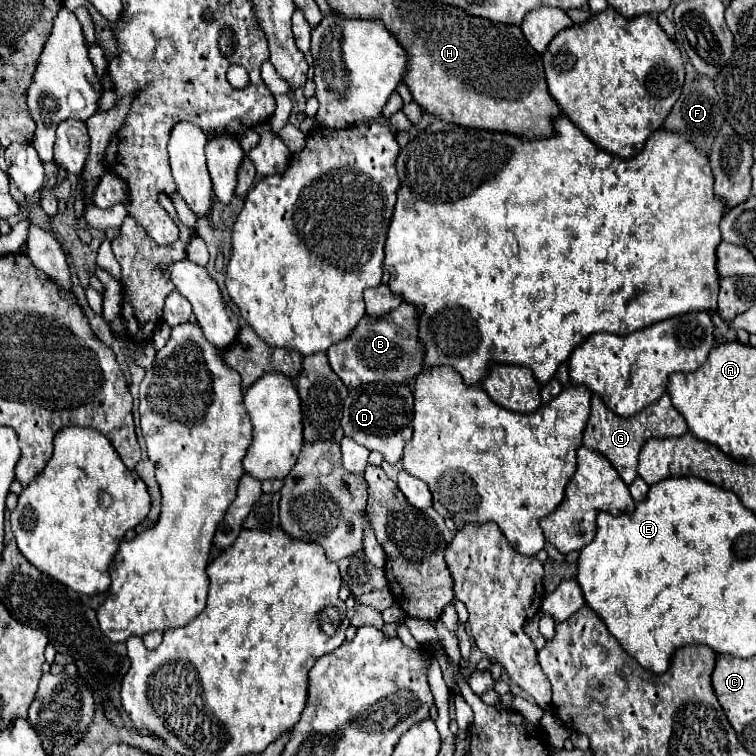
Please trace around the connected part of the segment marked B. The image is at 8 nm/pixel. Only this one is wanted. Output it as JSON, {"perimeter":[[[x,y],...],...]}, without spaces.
{"perimeter":[[[402,302],[400,308],[392,310],[380,320],[364,316],[352,330],[352,334],[332,346],[326,356],[332,370],[340,376],[346,388],[358,388],[366,382],[412,382],[420,374],[424,356],[424,348],[416,340],[416,310],[410,304]]]}

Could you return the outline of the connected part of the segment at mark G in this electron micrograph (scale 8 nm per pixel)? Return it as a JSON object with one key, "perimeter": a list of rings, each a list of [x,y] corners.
{"perimeter":[[[592,394],[592,412],[584,430],[584,446],[590,450],[596,450],[604,454],[626,486],[630,486],[638,478],[638,454],[646,440],[650,438],[668,438],[668,436],[682,436],[688,432],[686,420],[680,416],[680,412],[672,406],[670,396],[664,394],[658,402],[646,406],[642,412],[638,412],[632,418],[620,418],[616,416],[600,396]]]}

